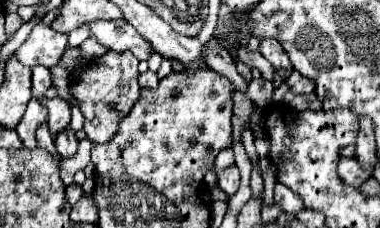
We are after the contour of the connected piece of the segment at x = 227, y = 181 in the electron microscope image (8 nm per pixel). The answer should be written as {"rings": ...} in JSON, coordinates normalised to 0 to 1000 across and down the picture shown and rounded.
{"rings":[[[618,724],[576,759],[576,820],[582,820],[597,855],[613,855],[613,846],[629,829],[629,741],[624,741]]]}

